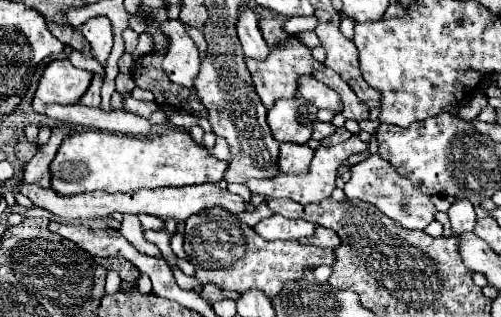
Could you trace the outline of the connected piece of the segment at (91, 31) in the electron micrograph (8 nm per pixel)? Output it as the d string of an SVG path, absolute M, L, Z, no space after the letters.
M93 17L75 29L81 31L83 37L91 43L93 57L103 65L111 53L111 39L113 39L111 21L107 17Z

